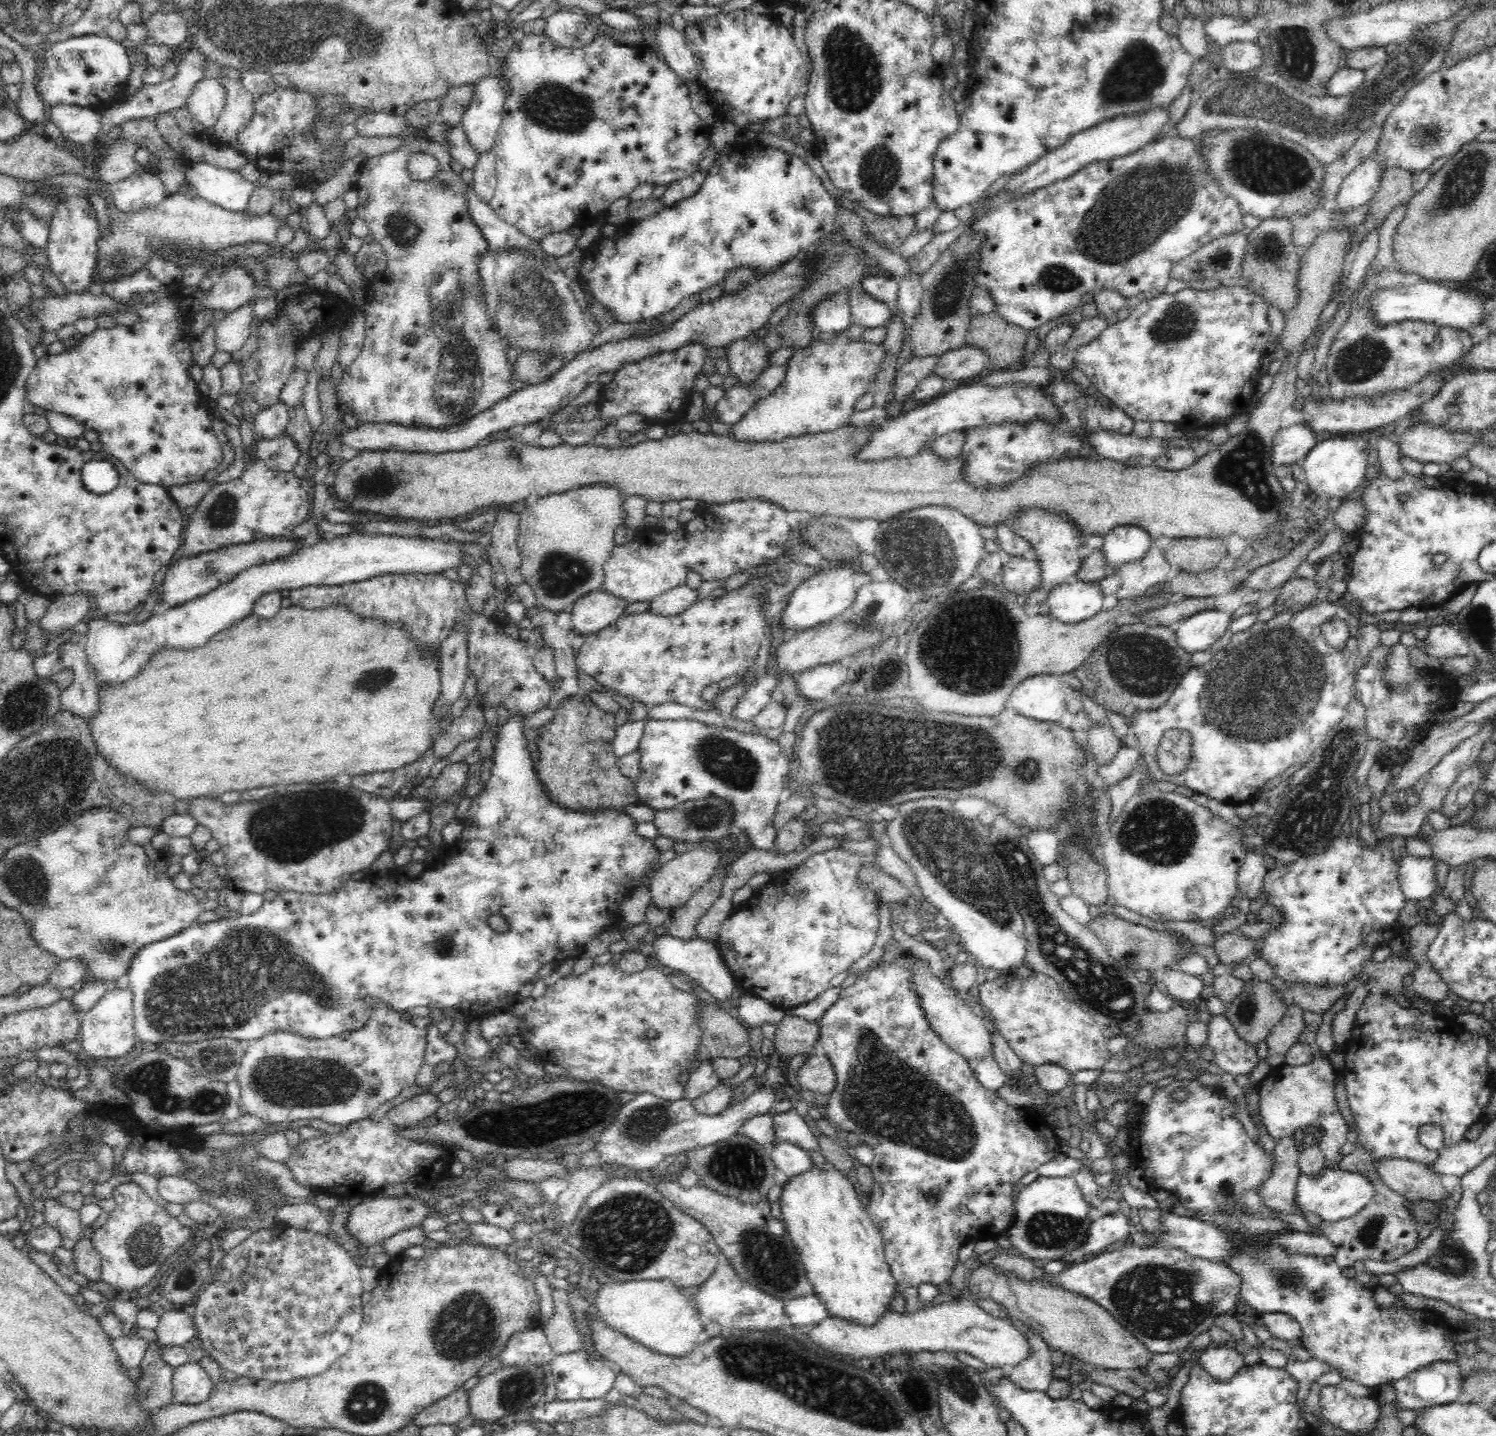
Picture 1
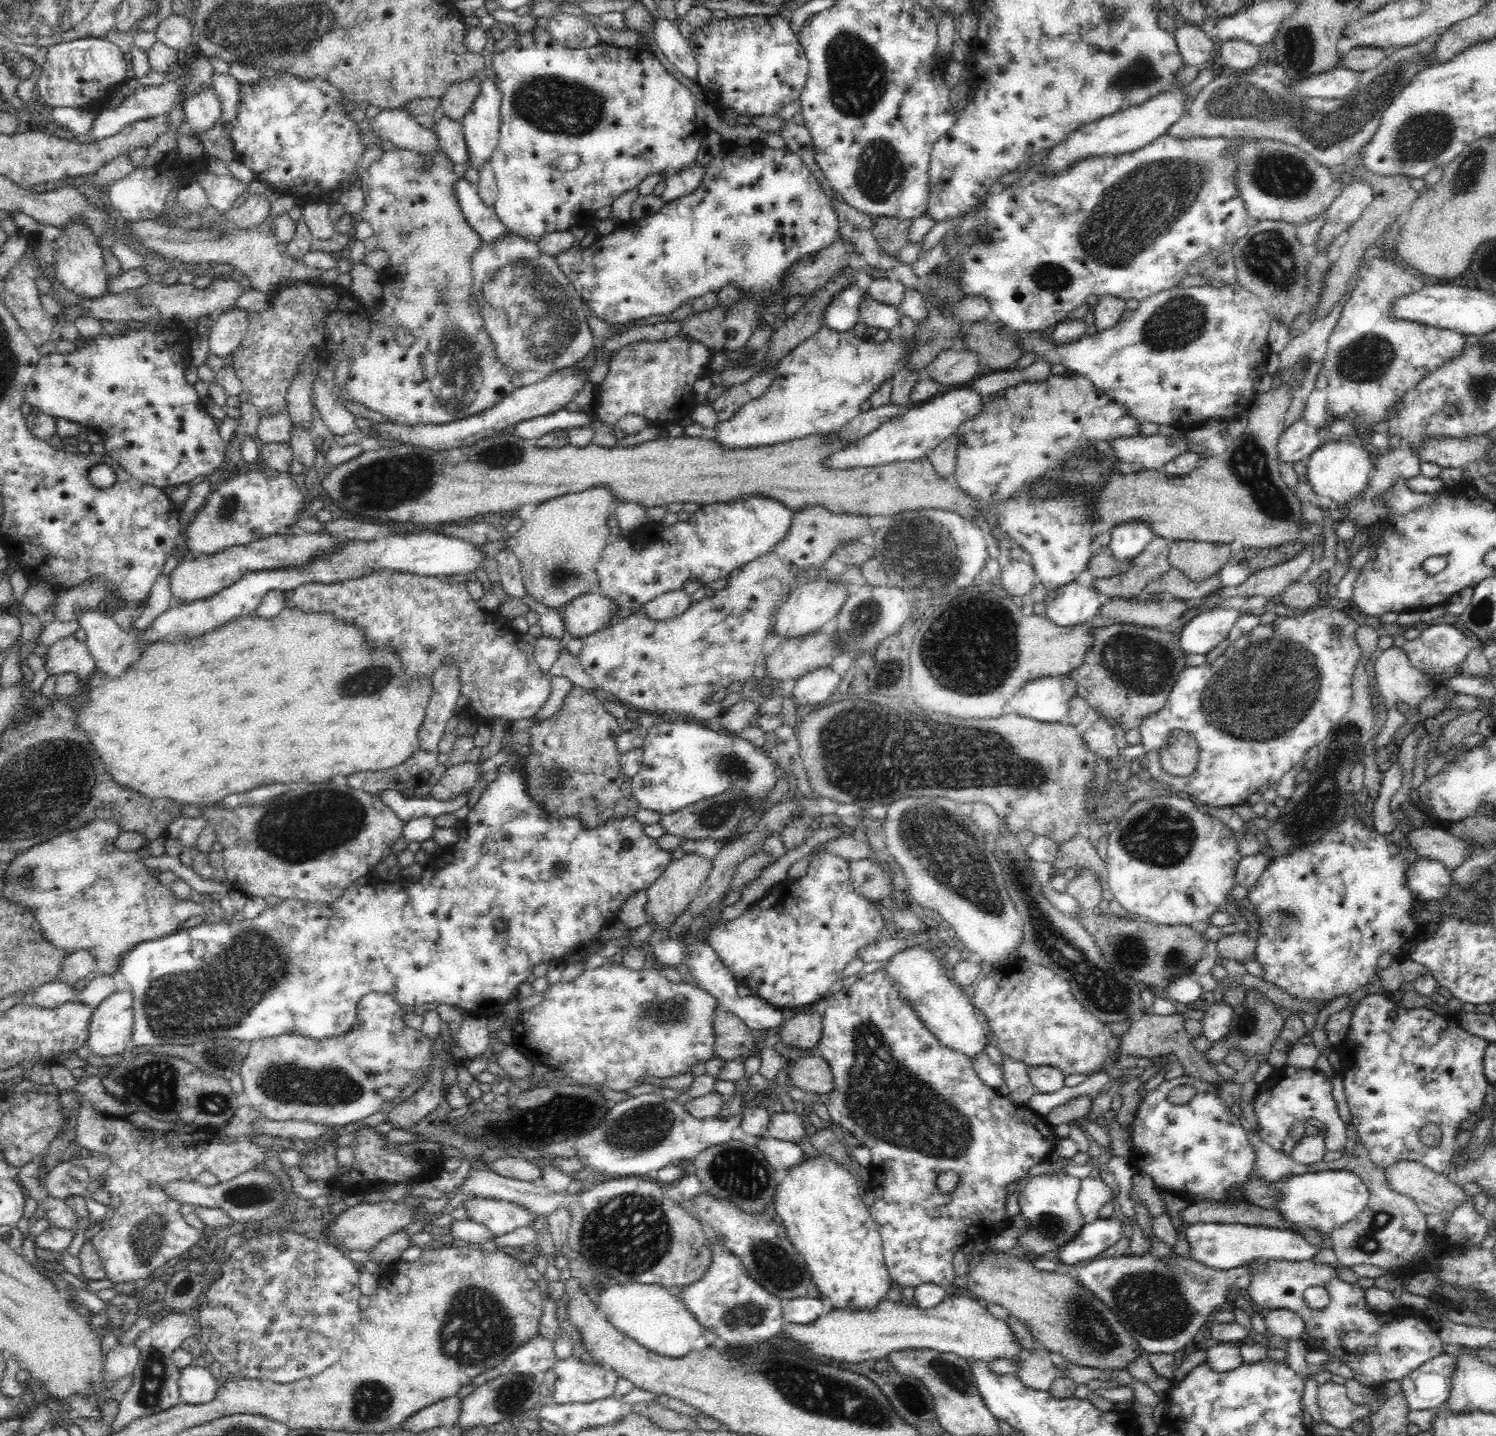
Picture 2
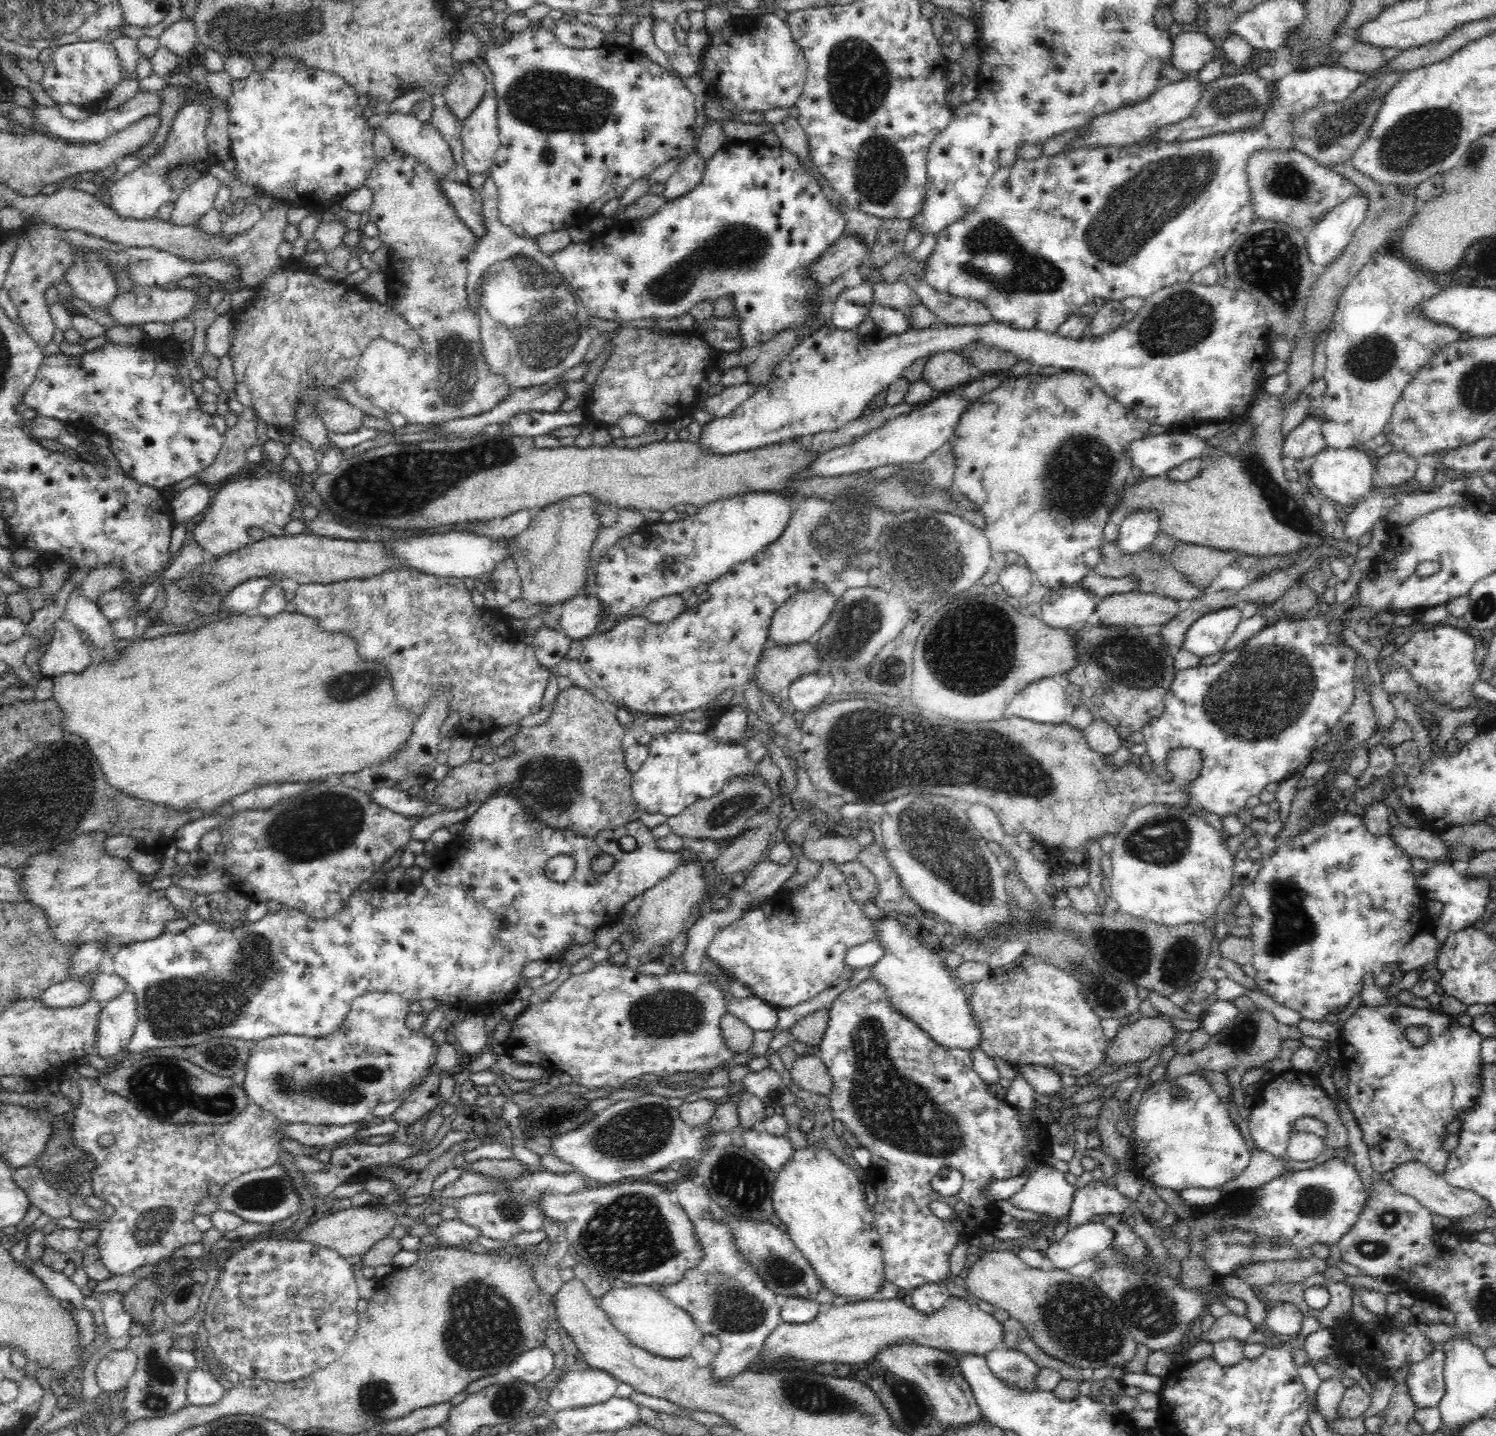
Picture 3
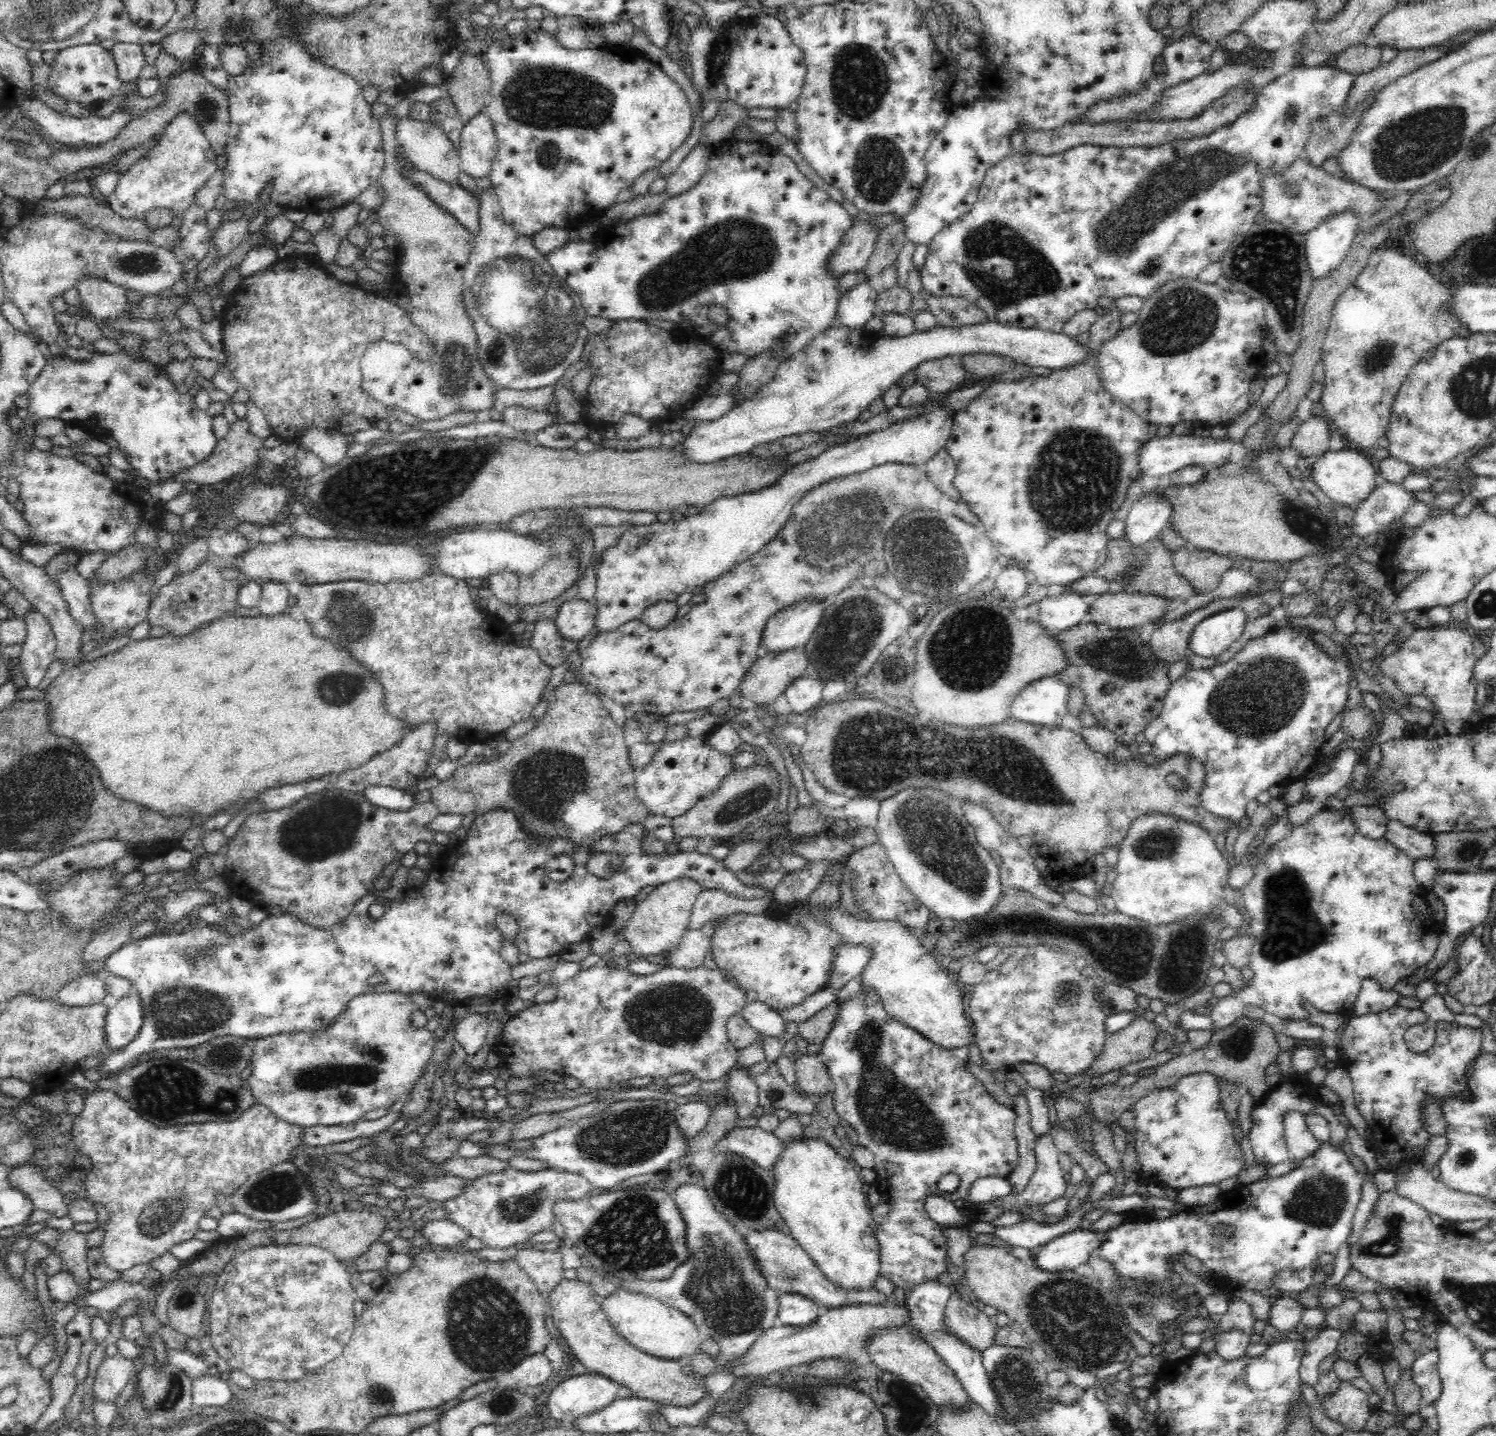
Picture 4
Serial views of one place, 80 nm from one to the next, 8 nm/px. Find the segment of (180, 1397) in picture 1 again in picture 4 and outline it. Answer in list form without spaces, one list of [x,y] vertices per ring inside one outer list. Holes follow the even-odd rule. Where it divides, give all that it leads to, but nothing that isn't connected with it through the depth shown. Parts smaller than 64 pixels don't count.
[[[220,1371],[216,1375],[212,1373],[193,1379],[192,1396],[194,1400],[194,1409],[196,1410],[204,1406],[225,1406],[231,1404],[234,1400],[234,1394],[231,1391],[231,1387],[226,1383],[226,1379]]]

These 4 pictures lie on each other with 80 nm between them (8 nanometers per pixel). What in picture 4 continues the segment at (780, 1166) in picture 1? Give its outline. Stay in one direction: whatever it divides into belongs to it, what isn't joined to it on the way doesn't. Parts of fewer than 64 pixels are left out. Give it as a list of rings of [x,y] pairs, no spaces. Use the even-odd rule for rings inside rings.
[[[734,1126],[724,1134],[724,1138],[727,1140],[726,1153],[750,1159],[766,1170],[772,1169],[774,1158],[782,1152],[782,1142],[758,1126]]]

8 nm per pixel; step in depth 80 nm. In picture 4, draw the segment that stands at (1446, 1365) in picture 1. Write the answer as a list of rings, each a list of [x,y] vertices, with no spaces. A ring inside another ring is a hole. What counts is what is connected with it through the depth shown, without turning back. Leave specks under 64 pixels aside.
[[[1433,1349],[1416,1357],[1412,1364],[1414,1382],[1420,1387],[1424,1405],[1433,1405],[1440,1394],[1441,1382],[1437,1369],[1438,1354]]]

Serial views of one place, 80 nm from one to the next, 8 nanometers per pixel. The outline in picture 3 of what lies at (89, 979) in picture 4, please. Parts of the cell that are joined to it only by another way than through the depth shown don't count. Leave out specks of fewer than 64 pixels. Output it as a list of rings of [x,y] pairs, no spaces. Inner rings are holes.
[[[68,978],[46,989],[41,994],[40,1000],[52,1007],[80,1006],[93,998],[92,985],[93,982],[85,982],[82,978]]]

